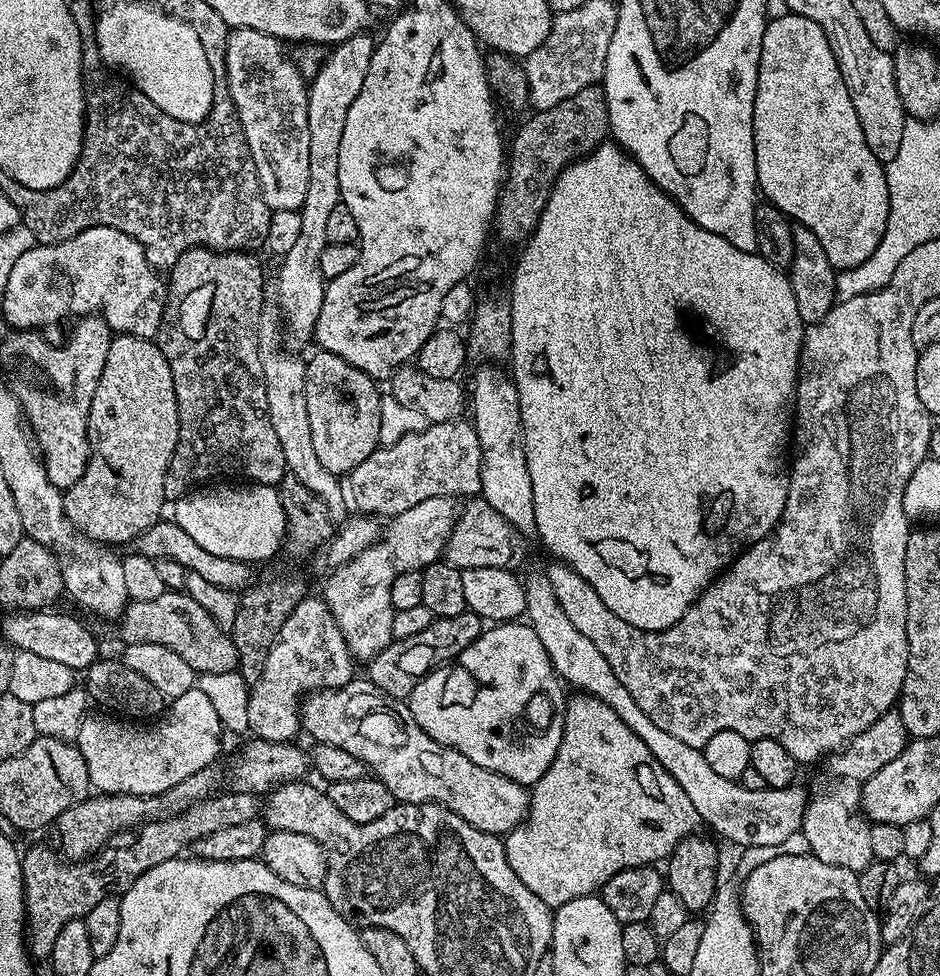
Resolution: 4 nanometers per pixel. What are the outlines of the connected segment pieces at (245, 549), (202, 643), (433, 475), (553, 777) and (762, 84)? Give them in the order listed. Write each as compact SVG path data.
M245 483L244 488L212 488L216 486L204 486L199 490L193 490L175 501L174 519L198 546L210 550L210 554L218 554L218 558L234 558L235 560L268 560L276 551L281 551L286 537L284 531L288 523L286 514L282 510L279 491L271 484Z
M165 590L158 594L158 598L150 598L147 602L129 600L120 616L118 627L125 645L157 643L159 646L166 646L180 654L196 674L237 671L238 650L231 635L219 628L214 618L210 618L210 614L206 614L206 610L202 610L202 606L198 606L198 602L194 602L194 598L190 598L183 590Z
M456 422L429 423L425 432L411 432L398 438L398 442L377 448L374 454L370 454L370 458L366 458L366 462L358 462L358 466L354 466L347 477L351 503L355 507L357 504L361 513L377 518L391 518L410 510L410 506L418 506L418 502L426 502L426 498L475 497L482 486L482 446L478 444L478 434L471 423L464 422L461 428L458 425Z
M572 694L566 700L564 729L562 730L562 742L558 746L558 754L554 754L554 762L550 762L546 774L542 774L542 778L538 778L538 782L531 785L530 788L526 817L528 840L524 840L520 830L507 833L503 837L506 862L510 862L510 870L514 870L514 874L518 874L518 878L522 878L526 890L538 894L538 898L542 898L542 902L546 902L549 908L555 910L574 898L599 893L604 884L610 882L610 878L614 878L614 874L618 874L622 870L643 868L655 865L657 862L667 861L678 846L678 842L685 840L697 831L696 824L698 825L698 817L690 798L686 798L686 790L682 790L682 786L678 786L678 782L674 782L674 778L661 766L658 758L654 758L654 754L646 746L646 742L642 742L642 738L638 738L638 734L634 734L634 730L630 730L630 726L626 726L626 722L622 722L622 718L618 718L618 714L606 702L587 694Z
M789 12L787 16L769 19L762 38L760 73L754 98L754 154L756 183L766 195L767 203L779 212L790 214L795 223L814 230L814 238L822 242L826 258L837 270L857 268L878 250L890 214L890 194L886 168L866 146L866 137L854 114L854 102L846 90L838 62L830 42L810 18Z

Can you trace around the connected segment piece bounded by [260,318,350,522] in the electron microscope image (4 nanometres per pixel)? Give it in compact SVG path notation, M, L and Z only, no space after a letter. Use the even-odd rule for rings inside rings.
M271 318L261 320L260 357L266 378L266 406L270 414L270 422L274 426L274 434L278 434L282 454L286 454L288 472L294 478L298 478L309 490L314 490L314 494L322 498L330 518L334 522L340 522L350 512L346 488L341 477L326 470L326 466L322 466L322 461L318 459L318 453L314 450L314 442L310 435L310 414L306 414L306 364L303 359L299 360L288 352L276 352L276 347L280 344L280 336L282 340L282 332L277 321L275 324Z

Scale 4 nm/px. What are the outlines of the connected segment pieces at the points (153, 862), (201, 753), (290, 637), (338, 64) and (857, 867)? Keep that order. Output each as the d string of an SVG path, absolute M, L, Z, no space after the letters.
M227 791L221 796L210 794L204 800L197 800L174 816L161 816L158 820L117 832L103 850L87 860L69 862L55 847L47 848L44 844L23 849L20 869L24 879L24 911L31 955L51 957L54 938L58 938L66 922L84 919L102 898L119 897L128 892L146 870L177 859L183 853L180 851L191 849L198 838L206 838L206 834L214 834L214 830L226 830L226 826L242 826L257 819L262 804L253 793Z
M199 686L173 699L162 715L151 722L115 720L115 715L104 715L108 716L89 714L74 741L86 758L92 788L100 794L156 796L170 790L170 786L178 786L182 778L205 771L220 752L220 719Z
M305 598L302 602L298 602L298 606L294 606L294 614L290 614L290 618L282 622L282 630L274 646L270 646L270 654L266 658L262 678L258 678L258 682L251 685L248 694L250 712L248 726L251 735L262 740L269 740L272 744L282 744L297 739L296 731L299 733L302 728L300 710L305 697L313 692L341 688L354 678L354 672L352 672L354 657L348 650L346 638L342 638L342 630L338 630L336 619L332 617L332 611L323 599L312 599Z
M368 34L351 36L346 42L335 45L332 52L323 57L316 75L308 84L308 125L310 126L310 183L306 185L306 202L299 208L300 229L294 246L290 246L282 256L284 265L280 268L280 285L276 292L280 295L280 312L284 315L282 328L296 344L304 344L313 339L320 311L324 301L326 281L320 269L322 250L326 250L326 225L334 206L342 202L340 179L338 178L338 158L342 146L342 130L346 130L346 114L366 82L366 70L370 70L370 58L374 40Z
M840 782L821 800L813 799L804 811L802 837L808 843L807 851L830 866L860 873L874 862L870 850L870 824L860 810L860 790L855 783Z

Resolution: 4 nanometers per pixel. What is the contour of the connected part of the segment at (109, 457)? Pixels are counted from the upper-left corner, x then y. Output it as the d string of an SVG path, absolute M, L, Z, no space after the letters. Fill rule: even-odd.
M113 335L98 390L94 390L94 402L90 402L88 465L82 478L64 492L64 513L76 531L101 546L131 545L137 536L162 519L160 511L166 505L164 483L170 458L178 446L179 425L174 378L159 344L137 336Z

